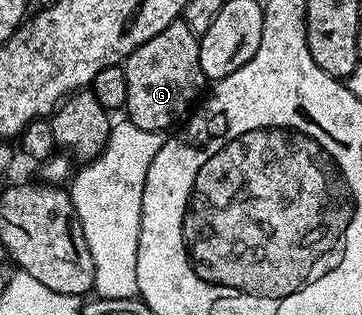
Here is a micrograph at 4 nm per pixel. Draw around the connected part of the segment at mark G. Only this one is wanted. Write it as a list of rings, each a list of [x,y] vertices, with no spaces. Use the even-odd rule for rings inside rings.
[[[182,18],[166,25],[166,29],[150,37],[150,41],[138,45],[138,49],[128,55],[122,66],[126,73],[124,107],[128,111],[127,122],[147,131],[167,132],[175,128],[193,110],[194,104],[201,98],[200,86],[206,83],[202,73],[199,38]]]

